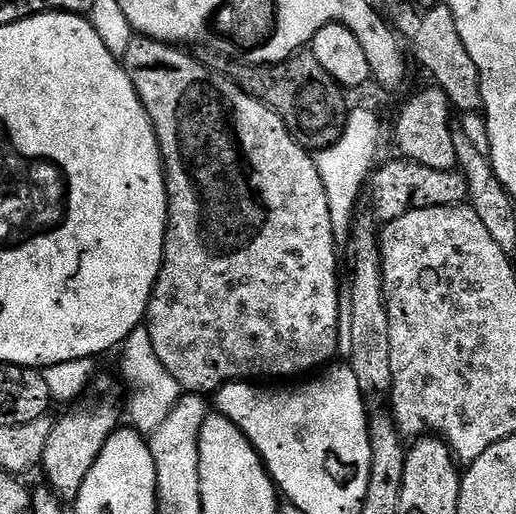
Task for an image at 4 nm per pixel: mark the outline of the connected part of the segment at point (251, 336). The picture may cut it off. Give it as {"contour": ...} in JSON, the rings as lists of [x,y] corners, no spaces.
{"contour":[[[137,36],[119,59],[151,120],[157,142],[161,146],[161,159],[165,161],[165,187],[169,193],[165,251],[143,325],[150,333],[152,347],[163,368],[167,368],[167,372],[178,381],[182,391],[190,394],[209,396],[228,382],[265,380],[261,378],[293,380],[296,374],[308,375],[313,372],[308,370],[321,365],[324,367],[336,359],[333,357],[337,354],[337,337],[343,334],[342,327],[341,330],[337,327],[343,322],[343,290],[337,287],[339,239],[333,233],[331,207],[327,205],[327,188],[323,188],[314,155],[297,143],[293,133],[270,106],[265,106],[250,94],[244,94],[230,78],[224,78],[215,70],[208,70],[192,53],[184,54],[181,50],[184,49],[168,42],[156,42],[154,38]]]}

